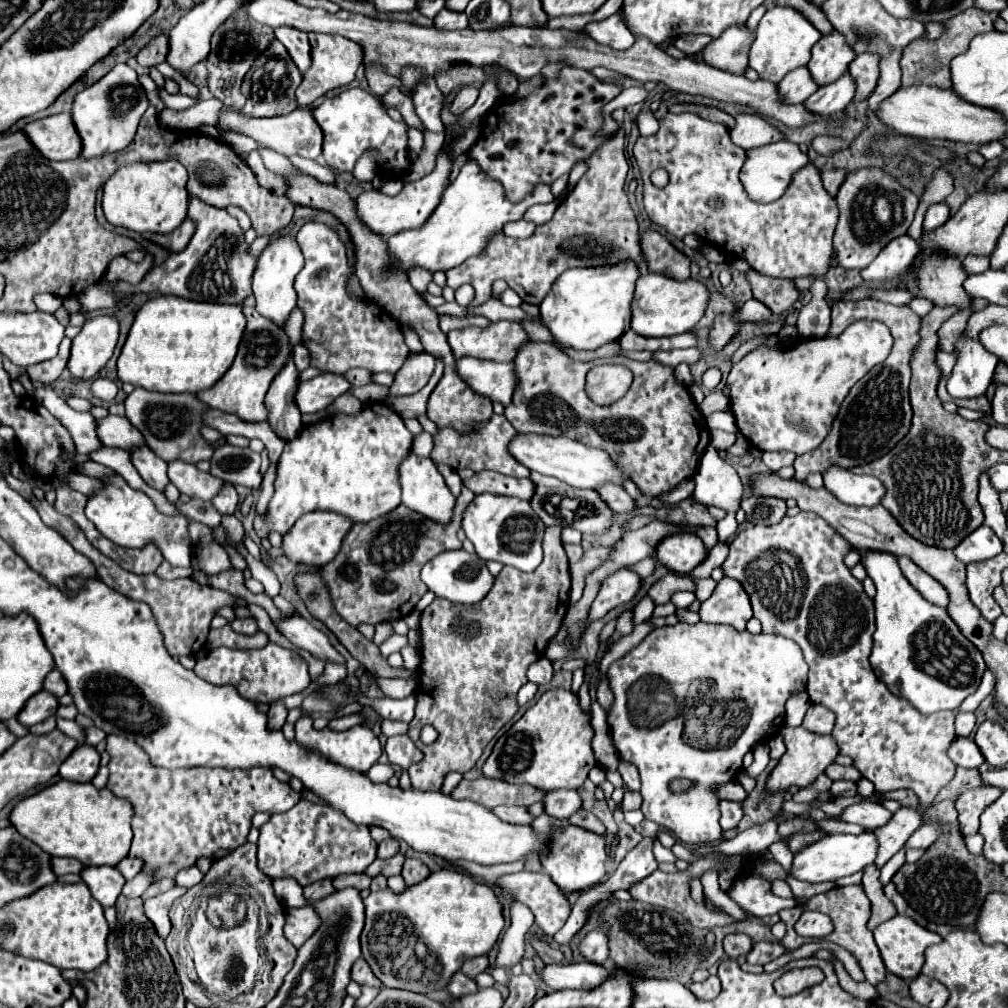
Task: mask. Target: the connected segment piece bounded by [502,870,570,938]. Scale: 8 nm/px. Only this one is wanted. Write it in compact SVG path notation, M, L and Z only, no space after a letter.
M518 872L502 878L502 888L508 890L512 900L526 904L534 918L536 926L552 938L568 920L570 904L558 886L544 872Z

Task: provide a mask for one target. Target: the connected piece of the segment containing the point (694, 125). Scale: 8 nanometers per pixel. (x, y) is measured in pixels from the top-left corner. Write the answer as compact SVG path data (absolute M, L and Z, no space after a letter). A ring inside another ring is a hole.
M668 112L666 118L660 122L658 134L648 136L648 138L640 136L640 138L636 140L636 144L634 144L634 158L636 158L638 166L640 166L640 174L642 174L642 180L644 180L644 206L646 206L646 212L648 212L650 220L652 220L654 224L666 228L666 230L668 230L670 234L674 234L676 238L684 238L686 234L698 234L698 236L702 238L702 242L706 242L706 244L710 244L710 246L716 246L720 252L730 254L730 256L734 256L734 258L746 258L756 272L760 272L760 274L764 274L764 276L772 276L772 278L788 278L788 280L794 280L794 278L812 278L812 276L822 276L822 274L830 268L830 266L828 266L828 260L830 260L830 254L832 254L832 234L834 234L834 228L836 228L836 222L838 222L838 208L836 208L836 200L822 188L820 172L818 172L818 168L816 168L812 162L808 162L804 168L800 168L798 172L794 172L790 186L786 188L786 192L784 192L776 202L756 204L756 202L750 200L750 196L746 196L746 190L742 188L742 182L740 182L740 178L738 178L740 168L742 168L742 164L744 164L744 160L746 160L746 152L744 152L742 148L738 148L736 144L732 144L730 134L728 134L728 130L726 130L722 124L706 122L706 120L702 120L702 118L698 118L696 114L690 114L690 112L686 112L686 114L670 114L670 112ZM658 168L668 170L668 174L670 174L670 184L668 184L666 188L656 188L656 186L650 182L650 174L652 174L654 170L658 170Z

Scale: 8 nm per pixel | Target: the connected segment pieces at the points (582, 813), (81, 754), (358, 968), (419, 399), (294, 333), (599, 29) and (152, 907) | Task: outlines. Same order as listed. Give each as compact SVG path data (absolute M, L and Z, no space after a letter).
M580 808L578 814L574 814L572 818L568 818L568 822L574 824L574 826L580 826L580 828L586 828L586 830L590 830L594 834L604 834L606 832L604 824L592 812L588 812L584 808Z
M80 744L60 766L60 778L72 782L90 782L100 768L100 754L94 746Z
M360 958L354 966L352 966L352 980L358 982L360 986L382 986L382 982L372 974L370 966L366 964L364 958Z
M436 359L434 372L428 384L419 392L402 397L387 398L386 403L402 418L416 418L420 414L426 413L430 394L438 384L444 373L444 363L440 359Z
M294 308L294 312L290 312L290 316L288 316L288 320L286 320L286 328L284 328L292 342L300 342L300 336L302 336L302 324L304 324L302 310L300 310L300 308Z
M614 14L602 22L590 22L584 28L598 44L606 44L614 50L628 50L634 44L634 36L620 20L620 14Z
M176 886L176 888L172 888L172 890L168 890L168 892L164 892L164 894L158 894L158 896L154 896L154 898L150 898L150 900L144 902L146 918L154 924L156 932L158 932L158 936L162 936L162 940L170 934L168 910L170 910L172 902L174 902L176 898L180 898L184 892L186 892L184 888Z

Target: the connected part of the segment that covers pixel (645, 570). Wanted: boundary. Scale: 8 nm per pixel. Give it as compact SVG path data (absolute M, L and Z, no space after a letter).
M648 558L648 560L642 560L642 562L638 562L636 566L632 566L630 570L634 570L636 574L640 574L640 576L650 576L650 574L654 574L654 568L656 568L656 562L652 560L652 558Z

